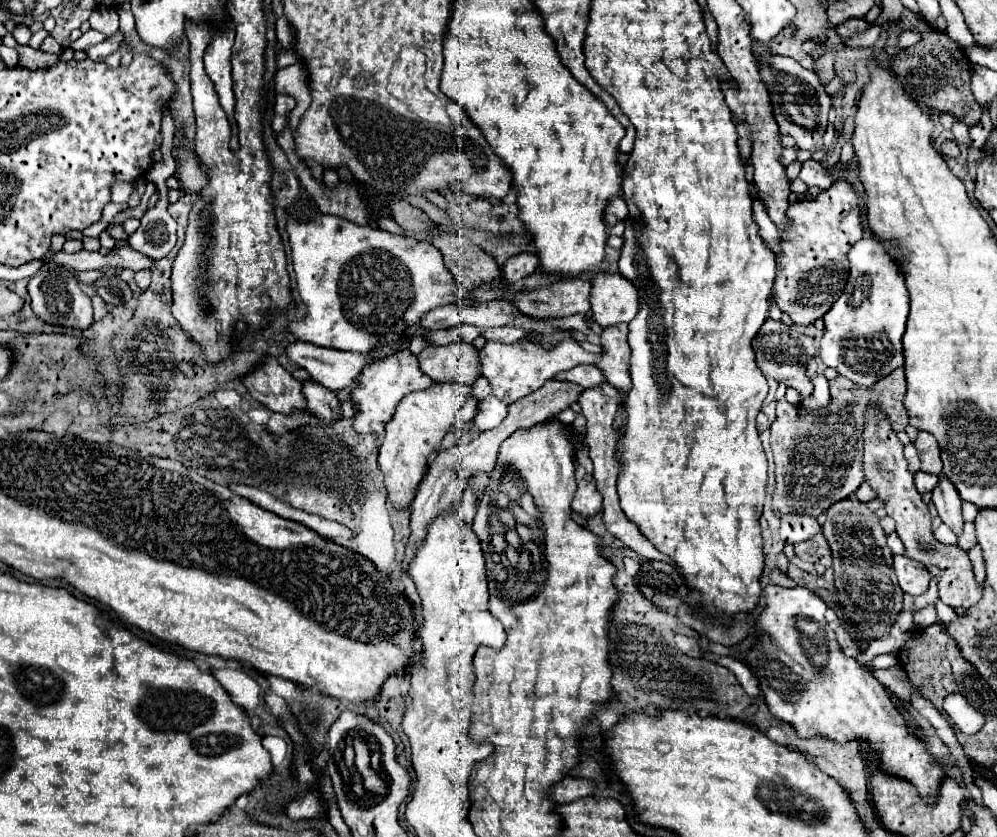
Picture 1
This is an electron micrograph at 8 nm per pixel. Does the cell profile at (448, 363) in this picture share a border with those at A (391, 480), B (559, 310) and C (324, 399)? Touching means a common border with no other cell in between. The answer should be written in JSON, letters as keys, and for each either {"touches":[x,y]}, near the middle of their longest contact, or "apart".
{"A":{"touches":[453,382]},"B":"apart","C":"apart"}

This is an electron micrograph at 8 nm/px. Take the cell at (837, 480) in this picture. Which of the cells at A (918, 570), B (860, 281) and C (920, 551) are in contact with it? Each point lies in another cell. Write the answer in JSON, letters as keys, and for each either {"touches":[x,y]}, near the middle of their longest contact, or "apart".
{"A":"apart","B":{"touches":[869,385]},"C":{"touches":[882,414]}}

